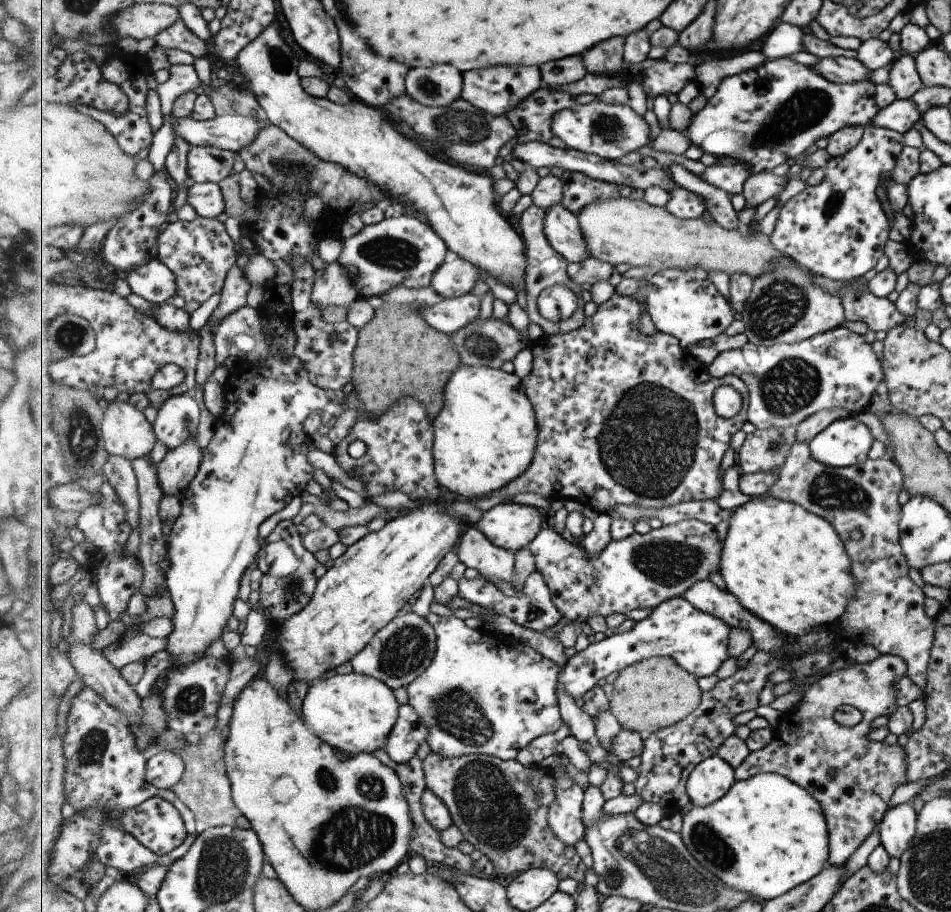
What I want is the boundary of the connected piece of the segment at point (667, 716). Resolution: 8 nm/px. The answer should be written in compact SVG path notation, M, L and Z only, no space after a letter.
M651 657L620 673L614 683L612 712L624 729L642 734L648 741L659 731L686 721L700 708L705 692L698 679L674 658Z

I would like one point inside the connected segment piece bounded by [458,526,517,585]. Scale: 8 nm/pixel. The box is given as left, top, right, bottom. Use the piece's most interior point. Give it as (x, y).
(476, 550)

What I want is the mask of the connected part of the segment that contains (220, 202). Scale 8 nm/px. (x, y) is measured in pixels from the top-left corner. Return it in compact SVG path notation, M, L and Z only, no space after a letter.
M196 183L188 194L188 203L201 217L217 218L226 210L222 188L217 183Z

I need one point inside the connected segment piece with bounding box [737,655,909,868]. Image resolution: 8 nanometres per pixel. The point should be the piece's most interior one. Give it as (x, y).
(853, 779)

